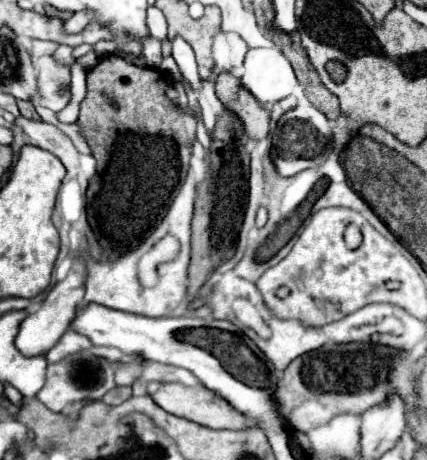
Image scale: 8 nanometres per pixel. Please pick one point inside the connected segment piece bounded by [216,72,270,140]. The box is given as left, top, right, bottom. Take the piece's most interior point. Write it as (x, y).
(256, 118)

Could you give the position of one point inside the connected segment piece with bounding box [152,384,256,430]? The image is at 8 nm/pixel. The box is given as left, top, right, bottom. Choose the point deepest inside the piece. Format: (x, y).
(198, 404)

